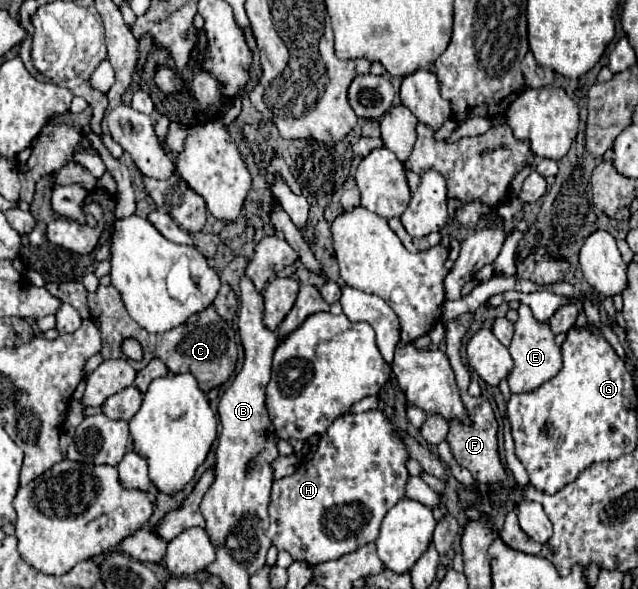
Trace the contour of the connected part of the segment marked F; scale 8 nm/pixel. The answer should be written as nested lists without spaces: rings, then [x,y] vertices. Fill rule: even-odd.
[[[468,397],[468,401],[464,401],[464,403],[466,403],[466,417],[470,419],[470,425],[462,425],[462,421],[452,421],[446,441],[452,449],[456,463],[466,467],[476,481],[496,485],[506,479],[506,473],[504,473],[504,467],[498,457],[498,445],[496,445],[498,423],[496,423],[494,411],[486,397]],[[468,407],[474,407],[474,411]]]

